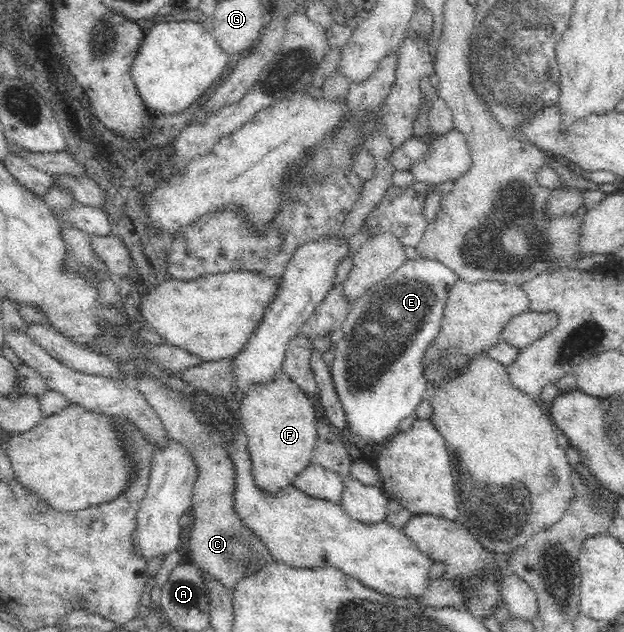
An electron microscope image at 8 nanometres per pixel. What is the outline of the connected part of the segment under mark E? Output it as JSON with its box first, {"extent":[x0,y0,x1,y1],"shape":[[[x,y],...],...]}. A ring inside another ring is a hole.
{"extent":[330,255,458,445],"shape":[[[423,255],[415,260],[409,260],[408,258],[403,262],[401,267],[395,268],[393,272],[389,272],[389,275],[381,280],[379,283],[372,285],[362,296],[357,296],[350,306],[350,311],[346,316],[345,322],[340,326],[343,332],[343,338],[333,345],[335,349],[335,360],[330,367],[332,379],[334,382],[335,390],[339,395],[340,401],[345,407],[348,421],[353,425],[354,431],[358,432],[362,438],[368,438],[373,445],[378,444],[381,440],[385,440],[387,436],[391,436],[395,430],[398,430],[398,422],[407,418],[408,416],[414,417],[414,410],[417,408],[419,402],[427,395],[431,380],[427,375],[427,368],[425,368],[425,354],[433,348],[433,344],[437,342],[439,334],[444,322],[444,314],[446,302],[448,301],[451,288],[458,282],[458,277],[453,273],[452,269],[445,266],[439,260],[433,260]]]}

